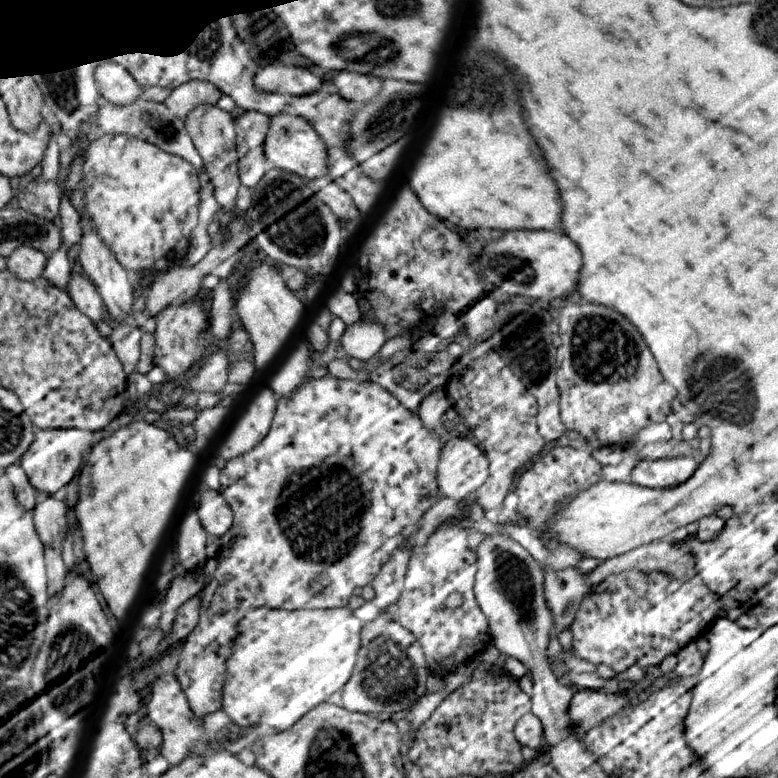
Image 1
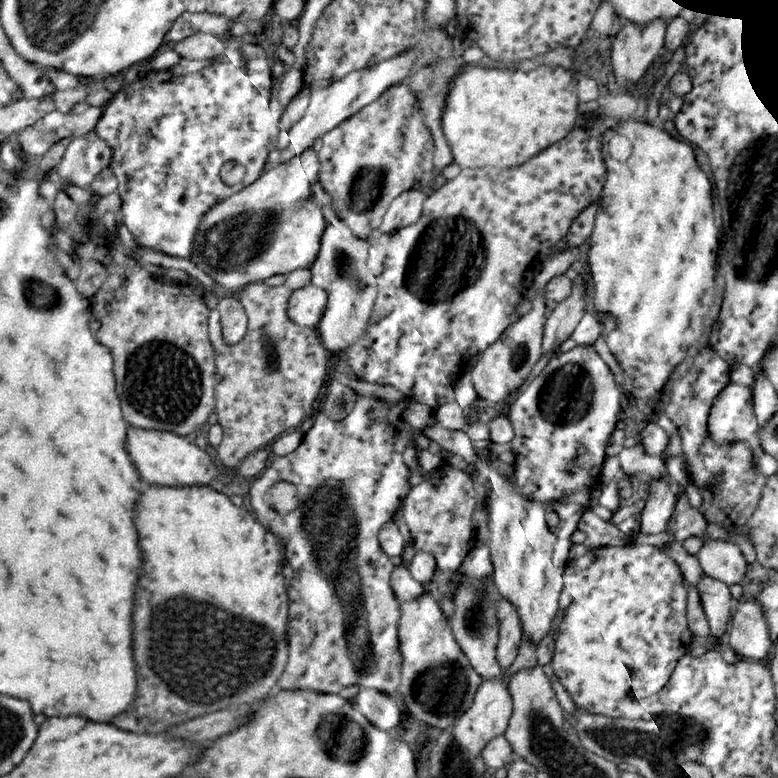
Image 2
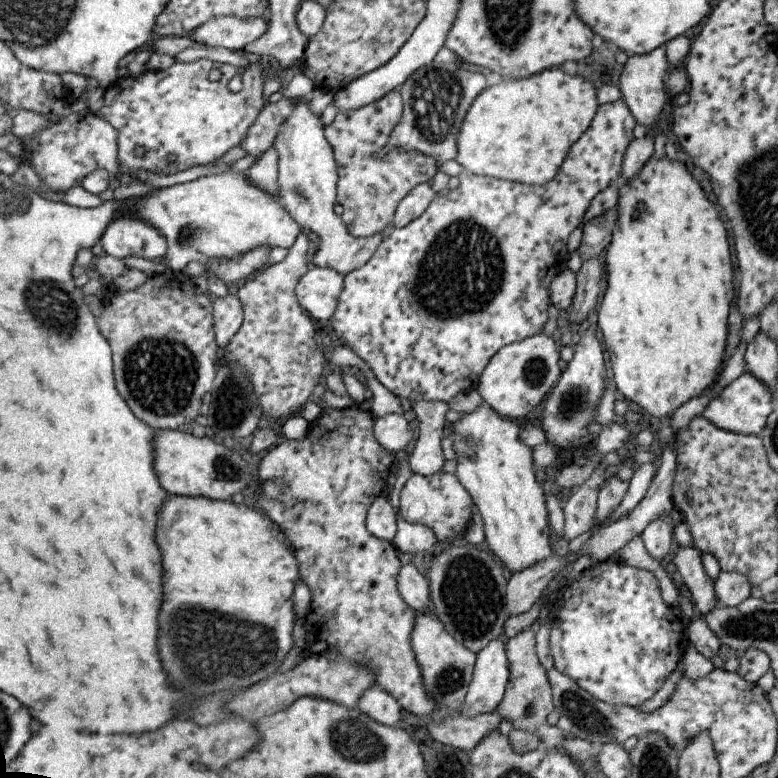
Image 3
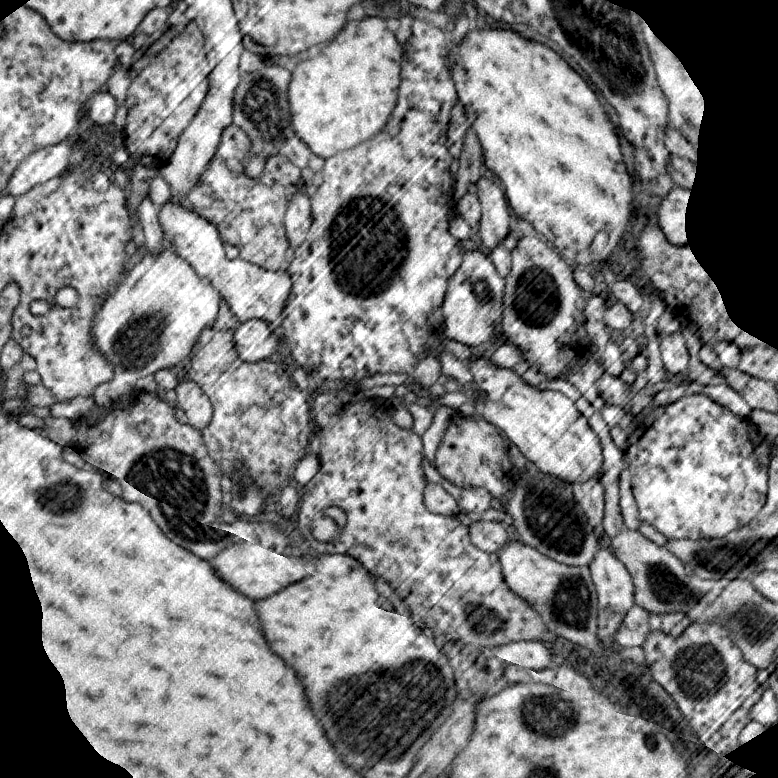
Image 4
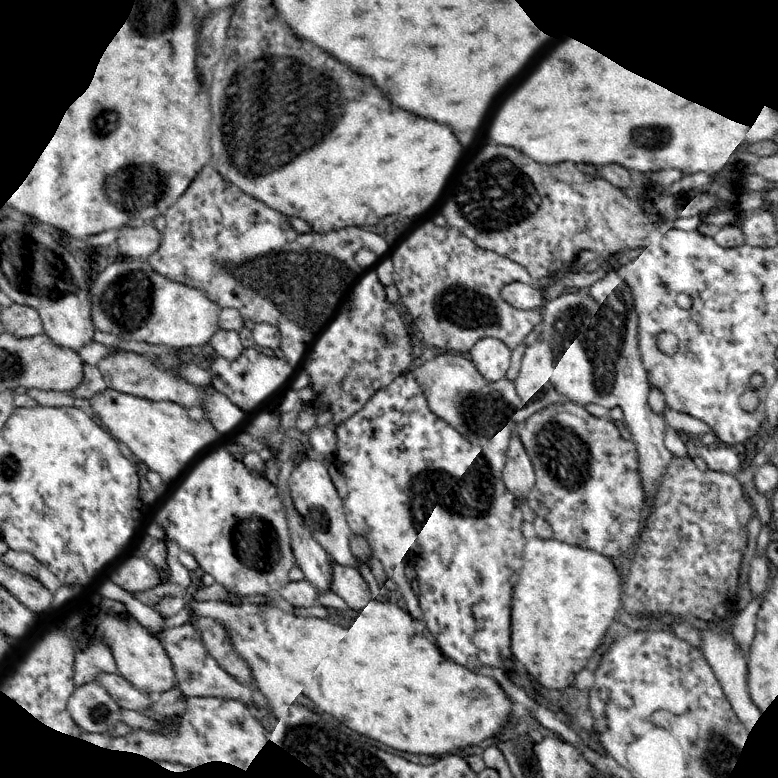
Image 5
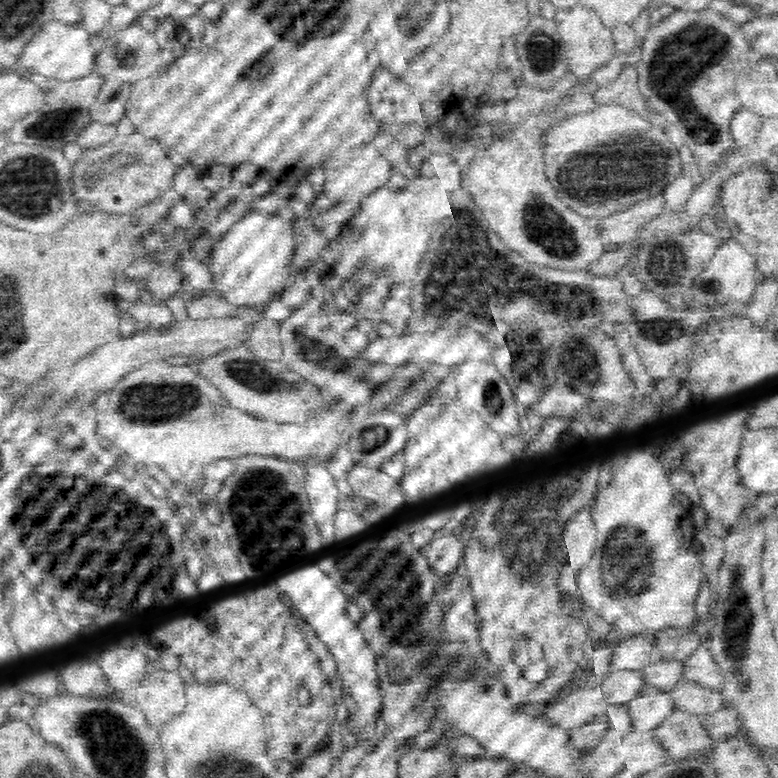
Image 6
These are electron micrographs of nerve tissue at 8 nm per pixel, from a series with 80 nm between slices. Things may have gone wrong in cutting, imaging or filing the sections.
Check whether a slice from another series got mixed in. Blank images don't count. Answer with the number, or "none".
6

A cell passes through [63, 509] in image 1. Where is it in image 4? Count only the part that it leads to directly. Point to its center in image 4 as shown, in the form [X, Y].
[684, 174]

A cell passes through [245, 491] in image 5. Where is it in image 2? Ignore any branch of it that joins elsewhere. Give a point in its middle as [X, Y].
[561, 424]

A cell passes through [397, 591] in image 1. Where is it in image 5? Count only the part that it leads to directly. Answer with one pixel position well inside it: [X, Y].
[518, 477]

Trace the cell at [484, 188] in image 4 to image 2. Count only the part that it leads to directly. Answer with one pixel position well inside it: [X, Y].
[560, 323]

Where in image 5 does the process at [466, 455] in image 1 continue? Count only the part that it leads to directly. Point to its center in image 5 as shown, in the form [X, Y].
[491, 360]

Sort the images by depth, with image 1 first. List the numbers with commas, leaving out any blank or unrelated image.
1, 3, 4, 2, 5

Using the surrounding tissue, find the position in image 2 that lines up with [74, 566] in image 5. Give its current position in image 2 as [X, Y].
[675, 579]

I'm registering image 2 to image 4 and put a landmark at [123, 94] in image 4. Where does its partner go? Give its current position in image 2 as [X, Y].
[321, 4]

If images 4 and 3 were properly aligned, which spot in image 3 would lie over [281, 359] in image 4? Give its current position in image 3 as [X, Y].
[323, 323]

